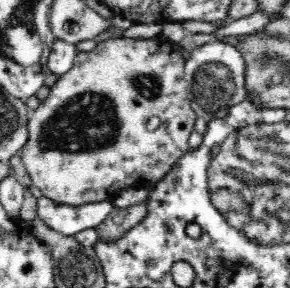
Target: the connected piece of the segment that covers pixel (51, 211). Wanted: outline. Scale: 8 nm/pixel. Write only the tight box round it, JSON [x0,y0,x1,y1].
[37,197,115,236]

